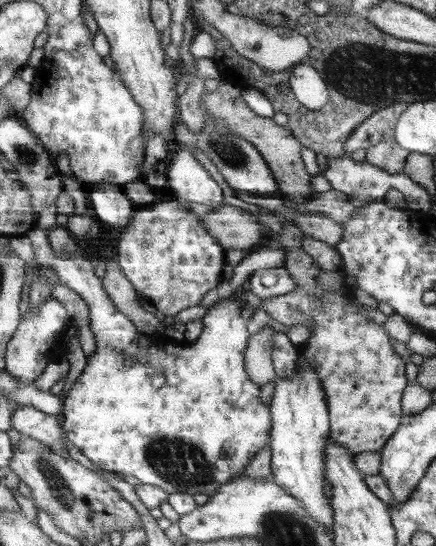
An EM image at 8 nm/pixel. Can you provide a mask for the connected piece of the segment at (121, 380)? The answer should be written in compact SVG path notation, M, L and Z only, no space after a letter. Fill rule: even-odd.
M40 228L31 230L27 236L30 237L33 242L36 253L35 258L39 267L42 269L50 267L50 269L58 275L59 283L75 290L87 302L89 307L90 329L95 338L96 350L89 356L84 370L75 380L75 383L67 392L64 400L65 407L63 408L63 415L65 419L62 427L69 441L92 463L103 470L123 474L125 476L134 476L140 483L159 486L162 490L169 492L169 494L180 491L182 494L191 494L192 496L196 496L196 494L206 494L211 497L219 491L222 485L225 485L233 479L244 476L243 472L246 470L246 467L257 457L257 454L261 452L261 450L264 450L267 444L269 444L271 430L273 429L273 414L271 413L270 406L266 406L266 403L262 400L261 386L253 378L250 378L246 368L245 352L249 349L249 340L252 336L250 332L248 332L248 328L246 328L246 326L248 326L248 317L243 293L239 295L233 292L228 297L217 301L211 307L207 308L207 313L201 318L205 326L203 333L196 342L188 342L190 350L170 350L170 344L166 344L166 348L164 348L164 352L162 352L162 346L152 346L150 352L148 352L148 358L146 358L146 333L139 330L138 326L132 322L131 318L127 314L124 314L110 300L110 297L103 288L103 282L94 274L95 267L92 266L92 260L89 260L84 252L74 253L69 258L64 258L64 260L62 260L62 258L56 254L56 250L50 246L45 230ZM162 360L164 360L164 378L166 378L166 382L164 382L164 384L154 384L154 378L162 376Z

